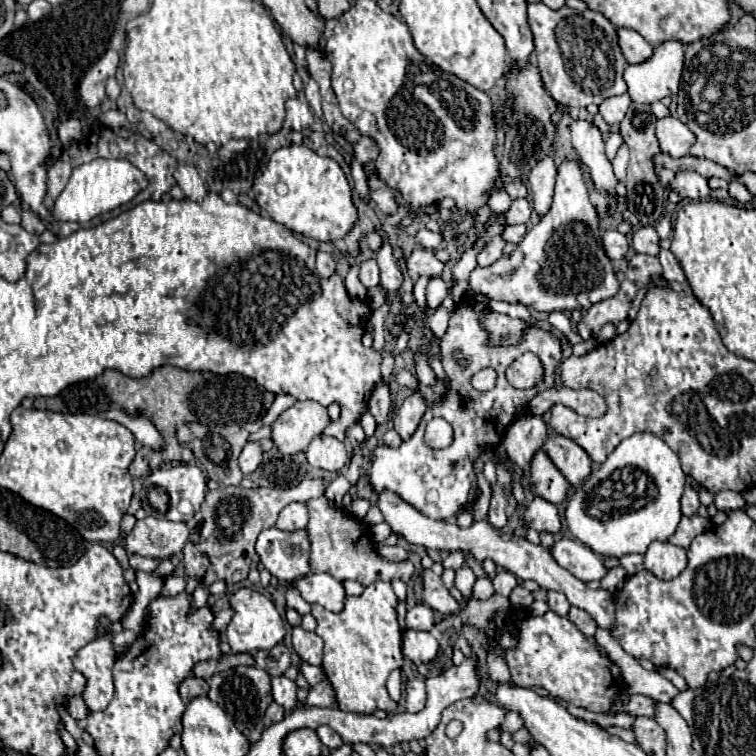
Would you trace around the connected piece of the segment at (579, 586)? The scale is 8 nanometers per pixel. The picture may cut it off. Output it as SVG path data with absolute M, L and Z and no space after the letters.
M381 491L379 497L377 497L377 507L381 509L381 513L383 513L385 521L391 525L391 529L397 535L403 535L409 543L421 545L425 549L437 549L437 551L465 549L471 555L475 555L475 559L479 559L479 561L491 559L497 565L501 565L507 571L511 571L521 581L535 581L535 583L539 583L547 591L559 591L559 593L563 593L573 607L579 607L579 609L587 611L595 619L597 627L613 633L613 615L615 615L613 595L609 591L605 591L605 589L597 589L597 591L595 589L589 589L581 579L577 579L575 575L571 575L569 571L565 571L553 559L553 555L549 555L549 551L543 549L541 545L533 545L525 537L519 537L519 535L501 533L501 531L493 529L487 521L477 521L469 529L459 529L455 523L429 519L429 517L421 515L421 511L417 511L413 505L405 503L393 491Z

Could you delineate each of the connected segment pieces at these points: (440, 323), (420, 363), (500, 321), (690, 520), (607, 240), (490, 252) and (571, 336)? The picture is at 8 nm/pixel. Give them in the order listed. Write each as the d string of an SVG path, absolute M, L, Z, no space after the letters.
M449 279L447 281L447 297L443 299L441 307L433 315L429 315L429 327L431 327L431 331L435 333L437 339L441 339L445 335L447 323L449 323L449 317L451 317L451 311L455 307L455 301L453 301L453 295L451 295L451 289L453 289L455 283L457 283L455 279Z
M417 355L415 369L417 369L417 379L419 379L423 385L433 385L433 383L435 383L435 373L433 373L433 369L429 367L429 361L427 361L425 355Z
M489 311L489 315L483 321L483 327L489 331L489 339L497 345L513 345L519 341L521 331L527 327L527 321L523 319L511 319L507 315Z
M695 515L695 517L683 517L681 523L679 523L677 533L671 537L671 543L673 543L673 545L679 545L679 547L683 547L683 549L687 549L687 547L691 545L691 541L693 541L701 531L707 529L707 525L709 525L709 519L705 519L705 517L699 517L699 515Z
M605 231L603 233L603 247L609 259L623 259L631 249L629 239L619 231Z
M495 237L479 255L477 255L477 263L481 265L481 267L489 267L489 265L493 265L499 257L501 257L501 251L503 251L503 247L505 247L505 241L503 241L503 237Z
M555 311L549 314L548 322L562 332L571 345L575 345L581 341L579 334L572 331L572 323L566 313Z

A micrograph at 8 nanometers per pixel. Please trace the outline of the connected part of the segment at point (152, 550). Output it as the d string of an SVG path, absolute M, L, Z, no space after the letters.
M145 517L143 521L137 521L133 531L125 537L125 549L145 557L167 559L183 549L187 537L189 531L185 523Z

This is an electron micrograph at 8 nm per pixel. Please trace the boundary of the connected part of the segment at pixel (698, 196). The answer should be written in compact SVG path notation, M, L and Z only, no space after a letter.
M689 171L677 173L675 179L671 181L671 189L677 191L683 199L691 199L691 201L705 201L709 199L709 193L711 193L707 179Z

